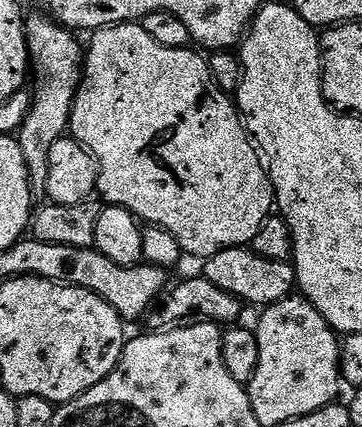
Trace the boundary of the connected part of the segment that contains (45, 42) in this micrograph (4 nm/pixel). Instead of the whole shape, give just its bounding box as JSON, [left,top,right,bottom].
[19,16,83,203]

